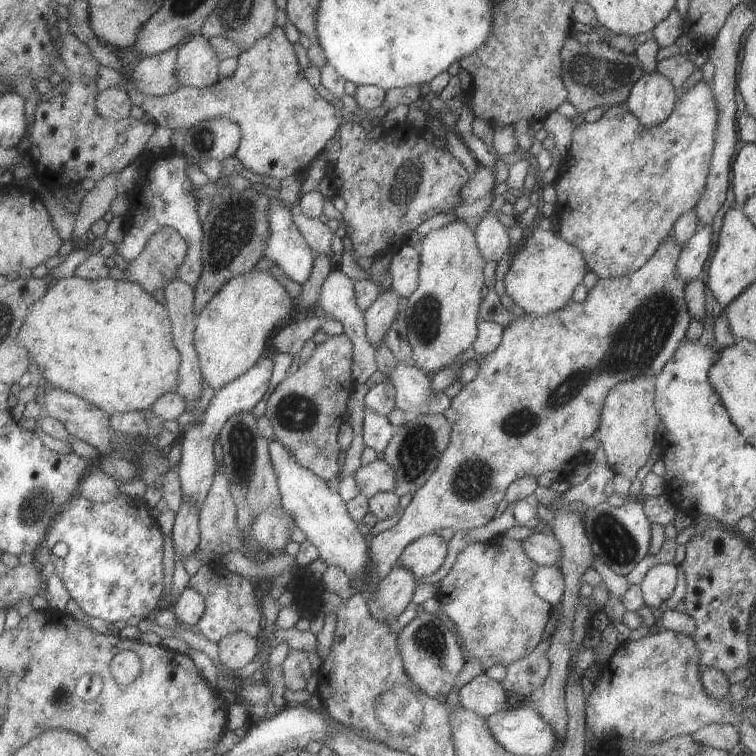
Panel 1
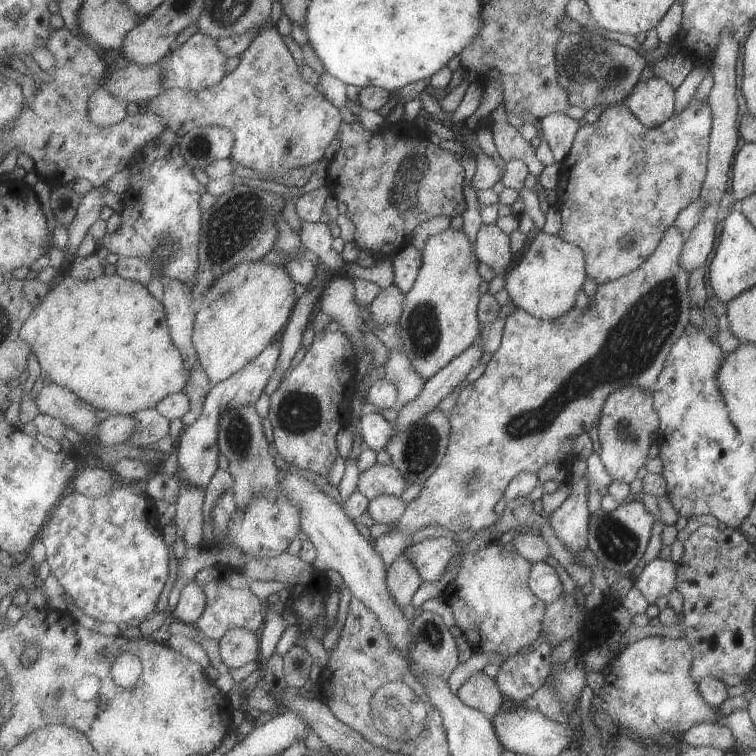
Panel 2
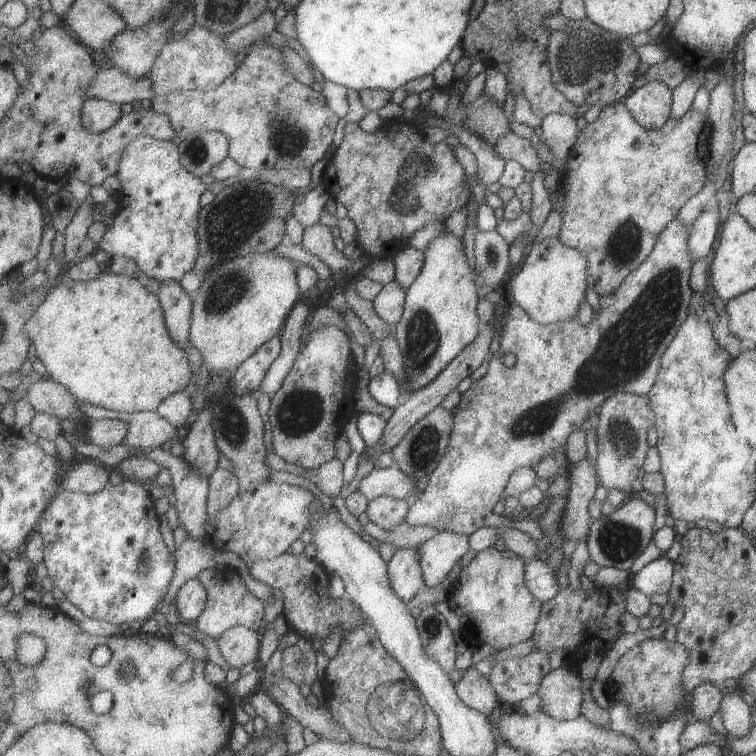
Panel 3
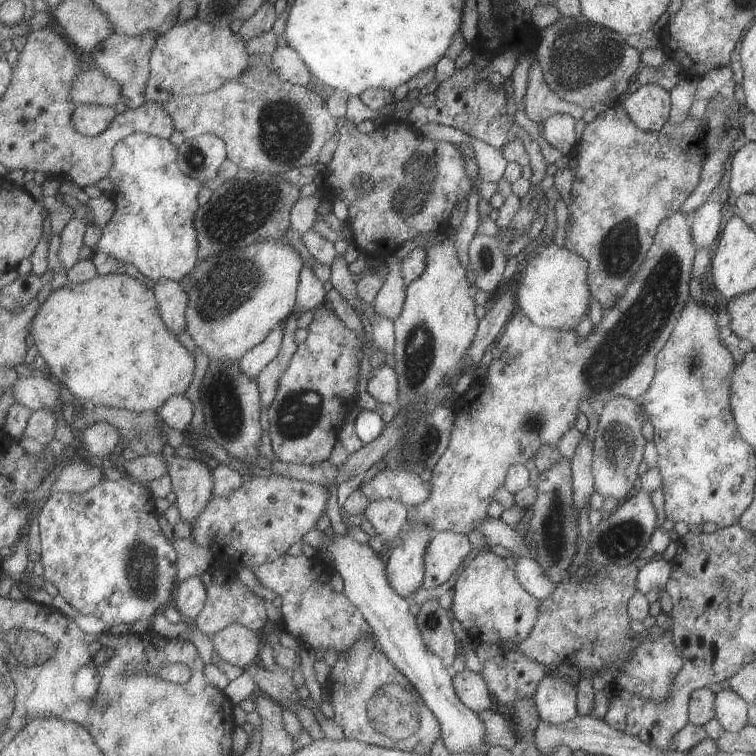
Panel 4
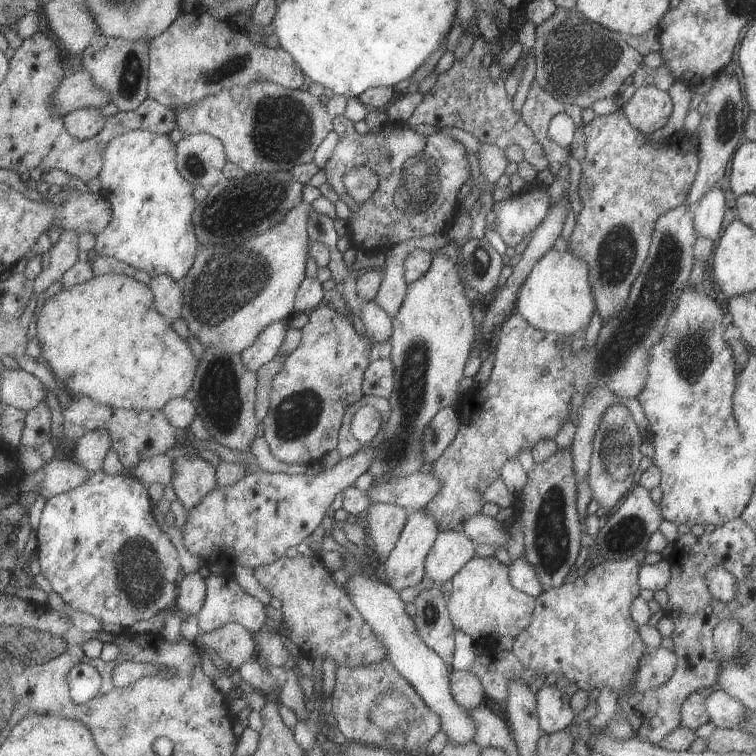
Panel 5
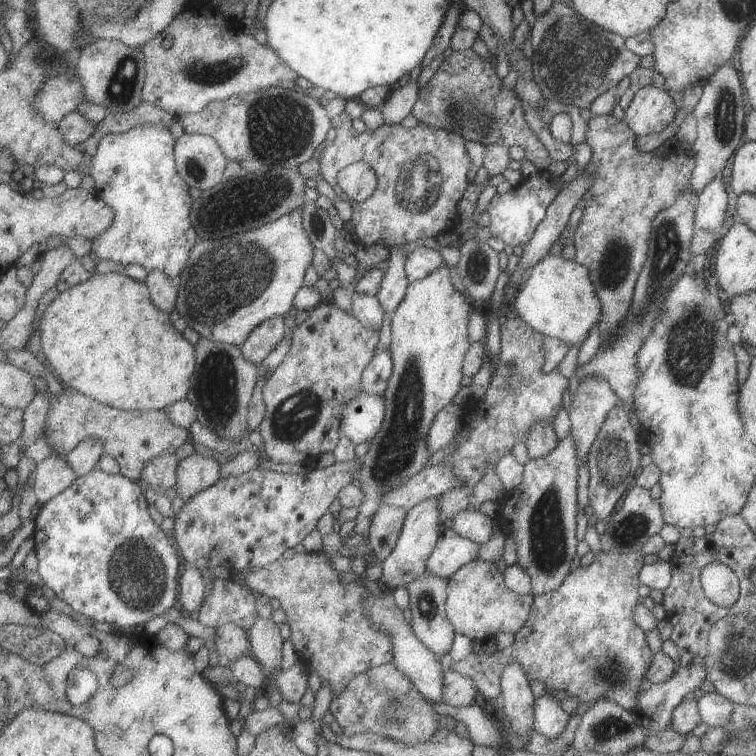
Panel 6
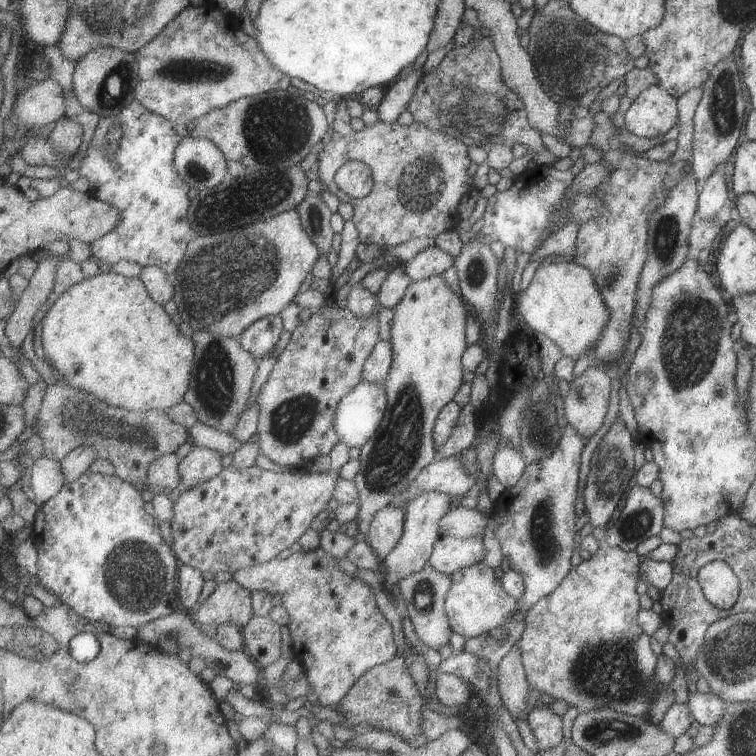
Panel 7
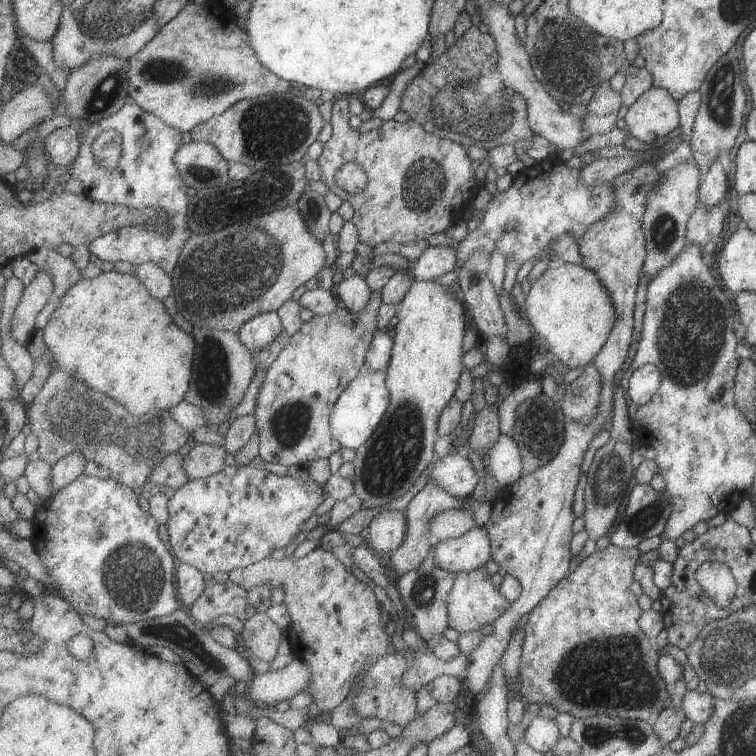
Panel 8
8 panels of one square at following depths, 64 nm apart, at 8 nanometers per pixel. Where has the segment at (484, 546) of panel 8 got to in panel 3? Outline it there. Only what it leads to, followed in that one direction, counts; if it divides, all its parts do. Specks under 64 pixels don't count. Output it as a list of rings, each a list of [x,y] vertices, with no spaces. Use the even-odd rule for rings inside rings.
[[[441,531],[418,545],[426,586],[439,586],[469,550],[469,535]]]

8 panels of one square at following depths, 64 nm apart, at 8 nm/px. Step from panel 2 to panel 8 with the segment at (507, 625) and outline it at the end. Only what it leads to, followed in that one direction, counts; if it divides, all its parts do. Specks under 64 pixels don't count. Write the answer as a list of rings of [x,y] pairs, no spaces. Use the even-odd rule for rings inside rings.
[[[485,566],[471,572],[456,573],[456,584],[448,596],[450,626],[460,633],[481,630],[486,624],[493,624],[496,618],[509,606],[504,594],[491,583],[490,574]]]

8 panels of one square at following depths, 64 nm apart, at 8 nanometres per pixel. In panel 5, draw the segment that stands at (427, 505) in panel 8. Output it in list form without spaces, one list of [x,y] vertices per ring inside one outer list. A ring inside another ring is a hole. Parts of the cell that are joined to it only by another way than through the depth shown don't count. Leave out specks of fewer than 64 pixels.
[[[424,508],[410,511],[409,520],[403,529],[402,536],[398,540],[394,551],[385,561],[385,566],[382,567],[383,575],[395,590],[417,586],[425,578],[426,560],[436,544],[439,531],[440,526],[437,524],[436,518]]]

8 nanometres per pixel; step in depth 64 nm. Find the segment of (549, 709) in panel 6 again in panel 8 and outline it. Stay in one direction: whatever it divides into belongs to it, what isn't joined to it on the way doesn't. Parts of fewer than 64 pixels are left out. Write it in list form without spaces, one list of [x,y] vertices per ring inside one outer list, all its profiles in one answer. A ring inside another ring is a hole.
[[[537,713],[537,715],[532,715],[532,719],[525,728],[524,736],[521,739],[527,746],[543,754],[543,752],[553,748],[559,737],[554,719],[547,719]]]

